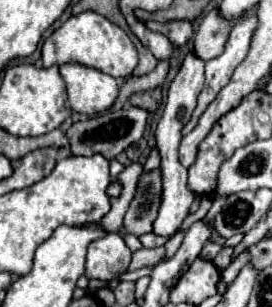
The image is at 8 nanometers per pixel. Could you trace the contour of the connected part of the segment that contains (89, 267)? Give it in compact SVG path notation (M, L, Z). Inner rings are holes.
M111 232L89 244L85 276L111 280L121 272L125 272L129 268L129 262L131 262L131 250L123 242L121 234Z

